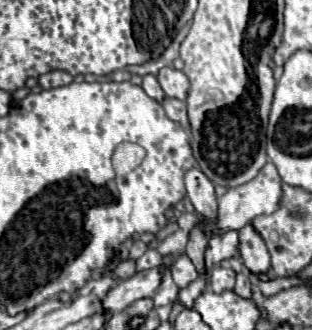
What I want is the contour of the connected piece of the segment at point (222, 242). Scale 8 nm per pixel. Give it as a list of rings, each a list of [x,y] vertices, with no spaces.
[[[227,232],[223,236],[211,236],[209,238],[209,248],[205,252],[205,262],[207,262],[207,272],[219,264],[225,258],[239,258],[237,254],[237,232]]]

